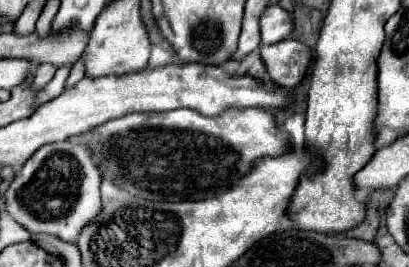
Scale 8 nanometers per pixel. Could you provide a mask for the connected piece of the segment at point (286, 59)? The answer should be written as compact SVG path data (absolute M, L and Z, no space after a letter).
M295 39L261 47L261 57L265 59L265 69L271 81L285 89L293 89L301 83L311 61L309 47Z

